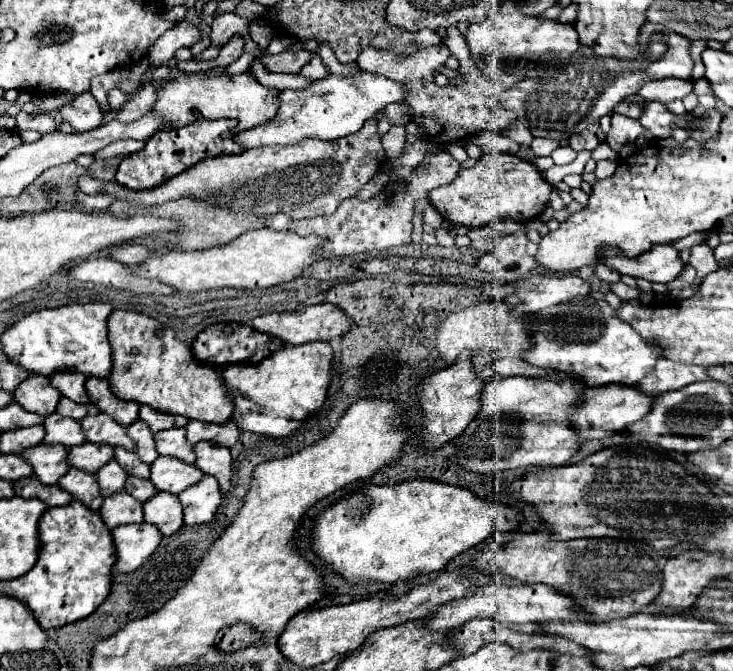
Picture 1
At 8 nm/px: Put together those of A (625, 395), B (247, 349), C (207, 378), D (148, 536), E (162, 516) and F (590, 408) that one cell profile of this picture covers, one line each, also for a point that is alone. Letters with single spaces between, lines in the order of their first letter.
A F
B
C
D
E

